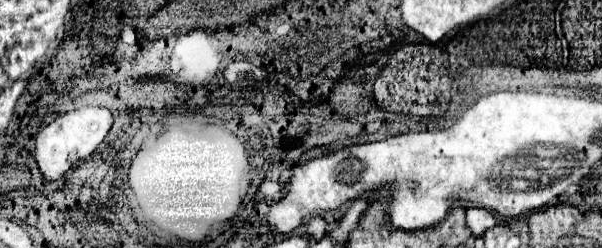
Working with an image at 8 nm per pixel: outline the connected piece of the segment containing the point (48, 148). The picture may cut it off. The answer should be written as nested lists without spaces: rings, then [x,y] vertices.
[[[83,107],[77,111],[69,111],[65,115],[59,115],[53,123],[49,123],[47,135],[37,135],[37,147],[33,153],[43,179],[57,181],[71,169],[73,163],[89,157],[109,133],[111,123],[113,115],[109,109],[103,107]]]

